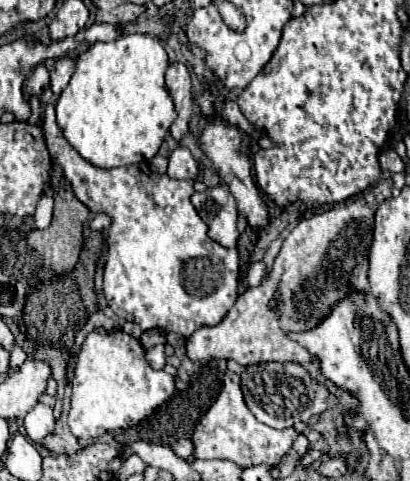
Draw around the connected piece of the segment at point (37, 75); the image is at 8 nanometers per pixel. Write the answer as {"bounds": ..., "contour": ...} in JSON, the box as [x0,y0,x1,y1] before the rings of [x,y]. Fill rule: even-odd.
{"bounds":[25,65,49,95],"contour":[[[37,65],[37,67],[31,71],[31,75],[27,77],[25,87],[27,87],[27,91],[29,91],[31,95],[41,95],[47,85],[49,85],[49,71],[47,71],[45,65]]]}

